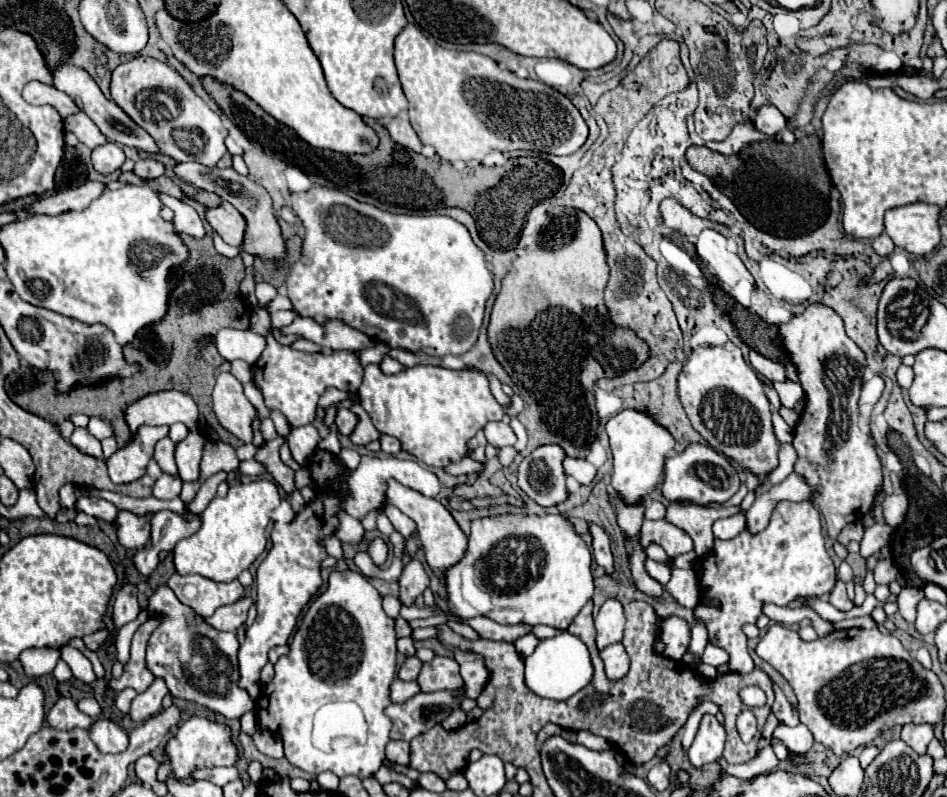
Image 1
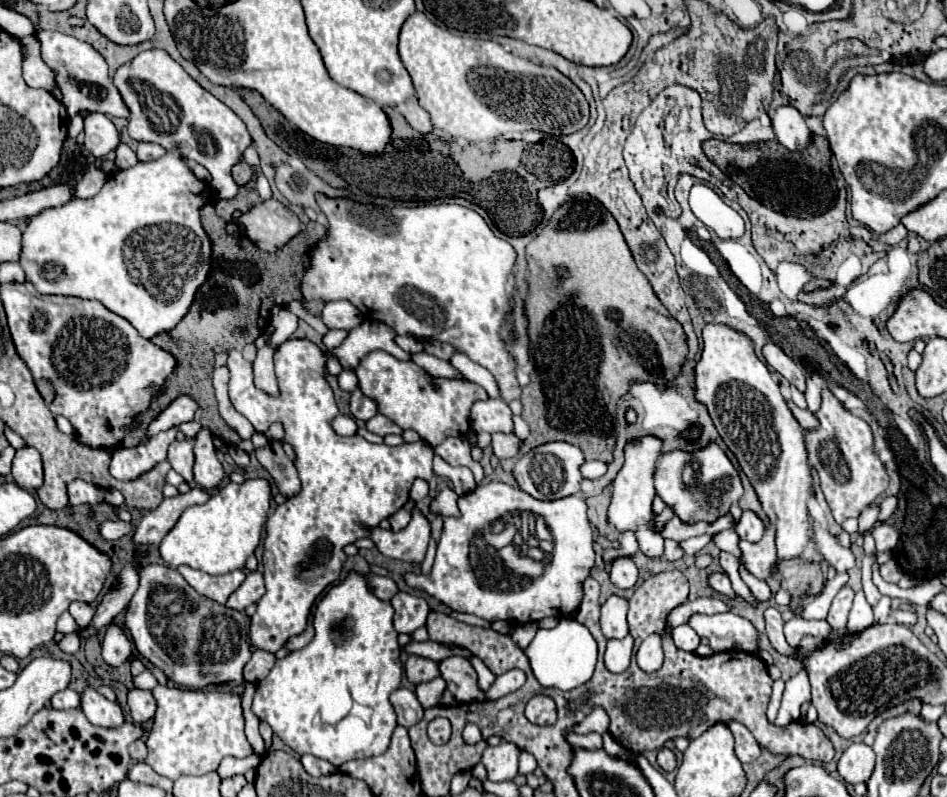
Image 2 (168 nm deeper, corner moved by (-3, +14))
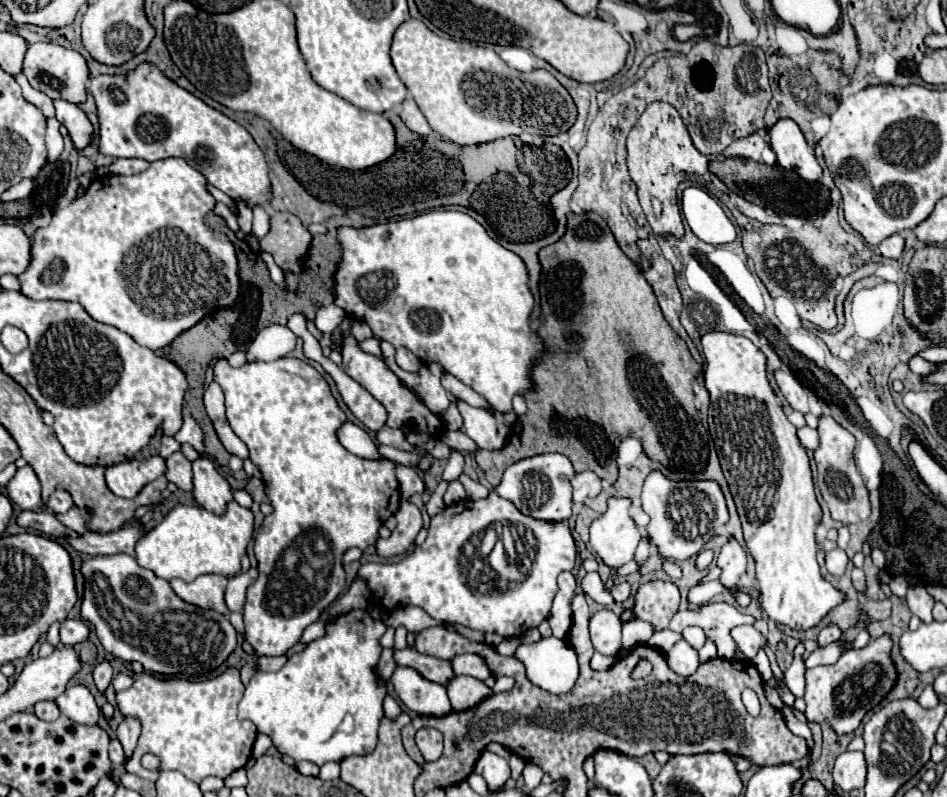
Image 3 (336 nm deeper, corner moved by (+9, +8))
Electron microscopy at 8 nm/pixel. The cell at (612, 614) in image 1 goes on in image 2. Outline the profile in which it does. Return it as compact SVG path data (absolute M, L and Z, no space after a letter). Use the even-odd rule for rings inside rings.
M610 596L602 604L602 616L600 616L600 626L606 638L624 638L628 636L628 602L620 596Z

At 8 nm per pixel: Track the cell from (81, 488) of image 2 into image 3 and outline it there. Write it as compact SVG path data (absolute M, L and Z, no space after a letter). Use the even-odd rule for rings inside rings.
M56 490L56 492L50 496L50 500L48 500L46 506L48 506L52 512L60 514L60 512L68 512L68 510L74 506L74 500L72 500L72 496L70 496L66 490Z

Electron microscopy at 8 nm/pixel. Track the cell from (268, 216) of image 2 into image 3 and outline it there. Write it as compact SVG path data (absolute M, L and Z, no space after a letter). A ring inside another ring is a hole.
M274 212L270 216L270 232L260 238L260 250L274 256L280 268L300 272L302 258L308 252L312 234L290 212Z

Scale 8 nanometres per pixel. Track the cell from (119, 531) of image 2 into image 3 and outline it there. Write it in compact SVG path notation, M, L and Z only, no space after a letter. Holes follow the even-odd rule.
M20 512L16 518L16 524L24 526L24 528L38 530L38 532L48 534L48 536L56 536L56 538L80 536L78 532L66 528L52 512Z

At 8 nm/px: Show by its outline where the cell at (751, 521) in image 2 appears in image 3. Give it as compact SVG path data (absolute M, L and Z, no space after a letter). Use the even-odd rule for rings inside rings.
M730 536L728 542L722 546L718 554L718 566L722 568L720 582L726 588L736 588L740 576L746 574L746 552L738 544L738 540L734 540L734 536Z

